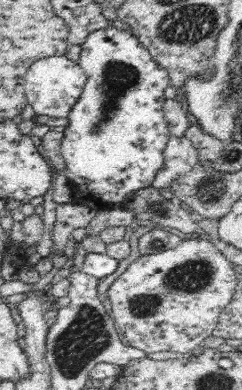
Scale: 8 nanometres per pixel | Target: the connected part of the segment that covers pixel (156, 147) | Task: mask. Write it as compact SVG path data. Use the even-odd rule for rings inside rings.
M108 25L103 29L98 29L90 33L81 46L82 50L77 62L86 71L88 78L86 84L83 86L81 97L77 99L73 107L71 107L71 111L69 111L68 126L63 129L64 137L62 139L61 149L62 157L66 163L63 173L67 176L73 189L73 201L71 202L89 206L96 211L113 210L115 207L119 207L134 191L150 186L158 171L165 163L164 151L172 133L170 132L170 125L164 117L163 106L166 100L165 89L170 86L170 81L168 73L162 68L162 65L154 60L148 52L148 49L129 31Z

